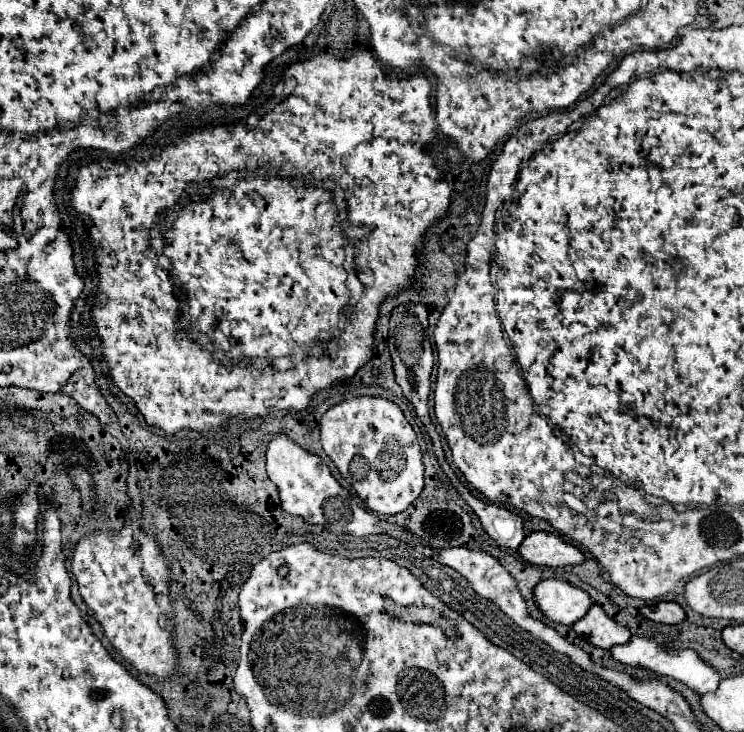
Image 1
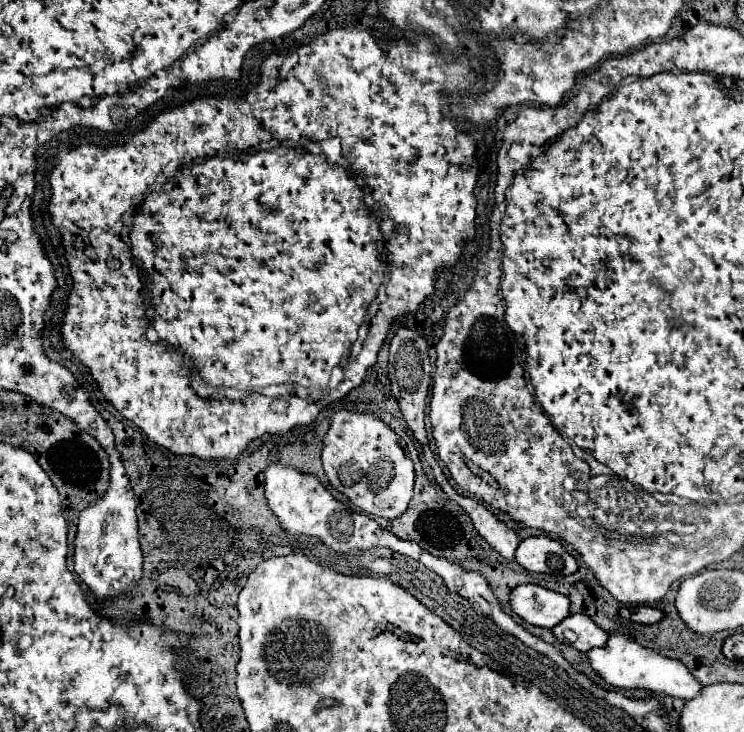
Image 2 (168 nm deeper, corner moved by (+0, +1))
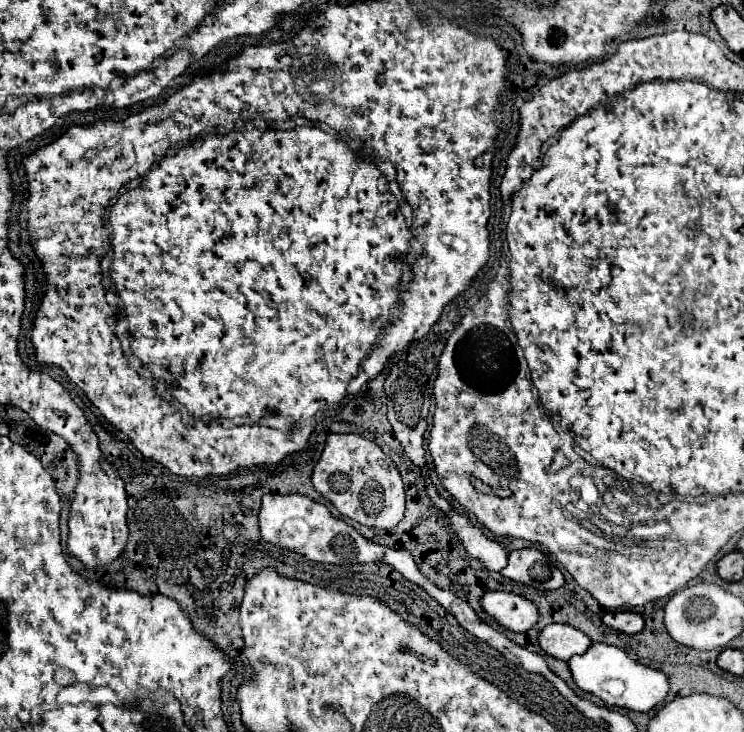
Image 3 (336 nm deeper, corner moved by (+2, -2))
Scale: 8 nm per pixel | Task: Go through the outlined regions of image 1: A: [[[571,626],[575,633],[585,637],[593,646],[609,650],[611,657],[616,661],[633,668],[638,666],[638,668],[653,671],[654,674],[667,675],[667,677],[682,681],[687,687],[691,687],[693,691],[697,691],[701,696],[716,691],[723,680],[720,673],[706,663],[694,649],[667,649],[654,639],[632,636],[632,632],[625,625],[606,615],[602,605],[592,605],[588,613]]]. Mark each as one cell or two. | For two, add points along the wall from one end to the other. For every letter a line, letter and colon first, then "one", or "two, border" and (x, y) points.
A: two, border (632, 636), (627, 642), (619, 643), (609, 650)

